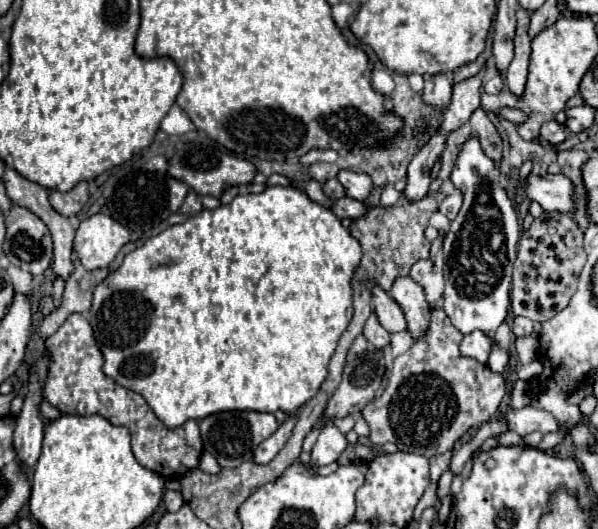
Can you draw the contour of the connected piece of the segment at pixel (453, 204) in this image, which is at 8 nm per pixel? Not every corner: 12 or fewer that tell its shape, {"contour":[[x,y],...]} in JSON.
{"contour":[[459,190],[439,204],[439,212],[455,220],[463,196]]}

